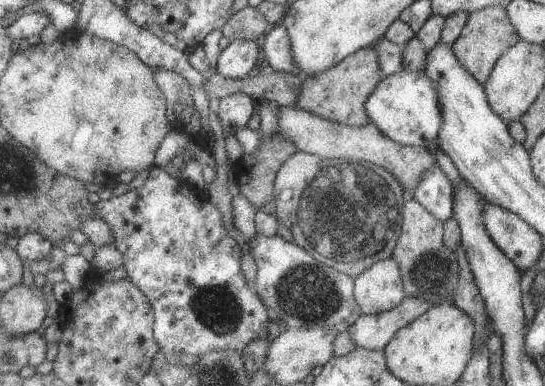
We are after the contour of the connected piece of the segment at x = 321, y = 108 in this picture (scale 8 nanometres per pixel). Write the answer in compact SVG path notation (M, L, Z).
M361 48L325 72L319 72L313 76L302 76L301 92L294 108L313 112L325 120L333 120L339 124L366 126L372 121L366 112L365 102L383 78L383 70L379 66L375 48Z

